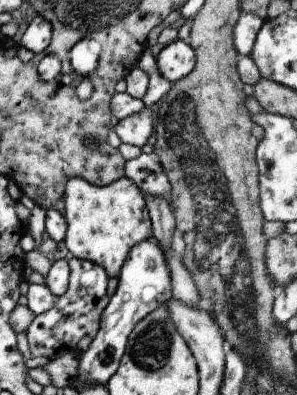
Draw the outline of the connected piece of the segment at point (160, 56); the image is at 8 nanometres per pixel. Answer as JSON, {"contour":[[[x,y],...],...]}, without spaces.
{"contour":[[[179,38],[155,50],[155,65],[163,79],[175,83],[195,67],[193,48]]]}

